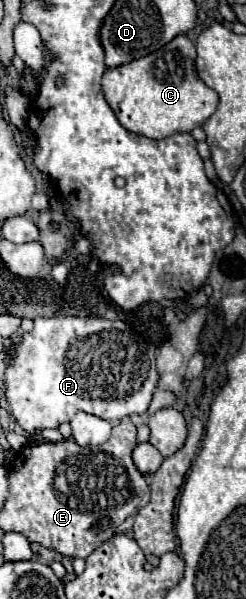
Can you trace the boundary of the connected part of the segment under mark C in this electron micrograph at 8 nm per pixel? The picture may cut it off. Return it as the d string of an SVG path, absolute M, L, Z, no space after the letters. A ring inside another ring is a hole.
M177 35L171 43L167 43L157 53L151 53L127 65L109 69L103 75L101 85L103 85L105 101L111 105L119 123L127 131L145 135L149 139L163 139L163 137L169 137L171 133L191 133L195 127L201 127L215 113L219 103L219 95L213 89L209 89L195 71L195 45L191 39L187 39L187 35Z

